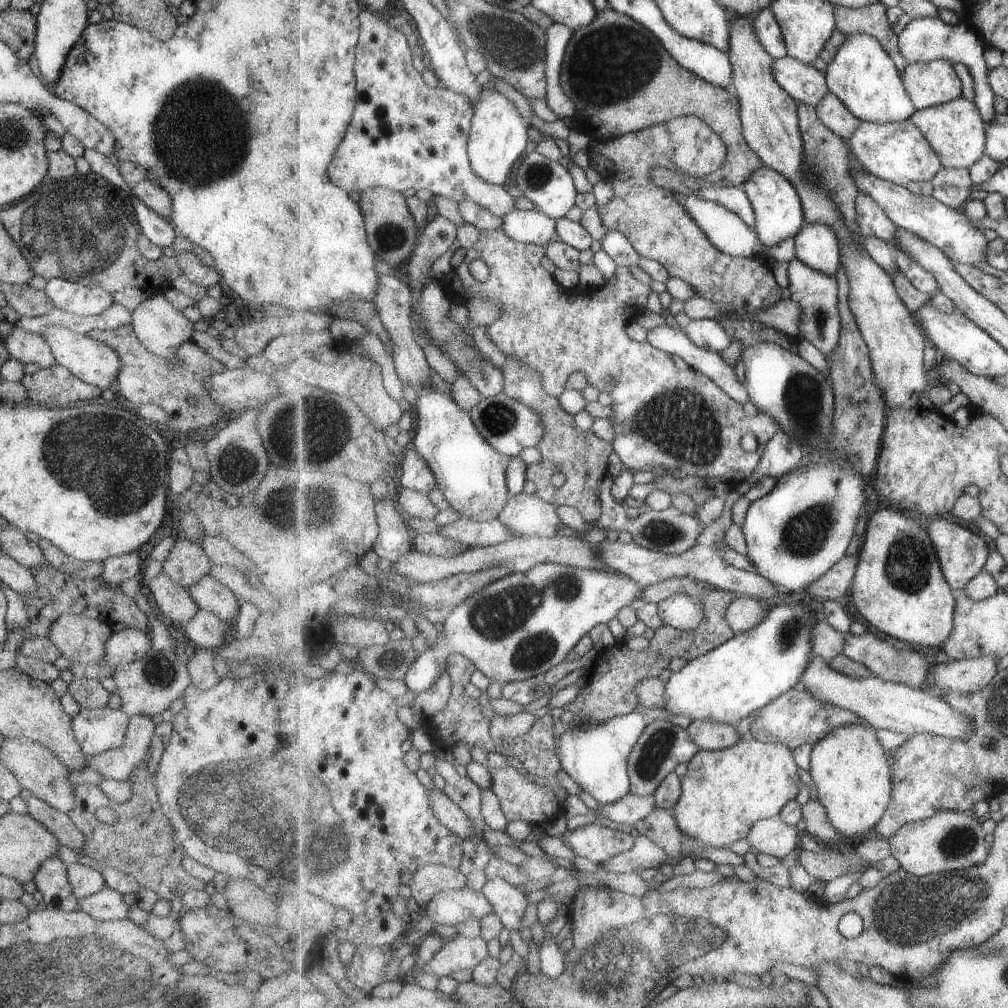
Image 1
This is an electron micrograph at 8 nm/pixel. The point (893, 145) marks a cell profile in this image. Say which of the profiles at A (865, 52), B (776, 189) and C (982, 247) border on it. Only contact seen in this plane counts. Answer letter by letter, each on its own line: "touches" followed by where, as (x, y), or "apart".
A: touches (884, 122)
B: apart
C: touches (886, 179)

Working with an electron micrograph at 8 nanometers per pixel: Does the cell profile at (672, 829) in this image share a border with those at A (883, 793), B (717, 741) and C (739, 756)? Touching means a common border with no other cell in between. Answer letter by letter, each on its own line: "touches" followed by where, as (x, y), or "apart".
A: apart
B: apart
C: touches (677, 823)

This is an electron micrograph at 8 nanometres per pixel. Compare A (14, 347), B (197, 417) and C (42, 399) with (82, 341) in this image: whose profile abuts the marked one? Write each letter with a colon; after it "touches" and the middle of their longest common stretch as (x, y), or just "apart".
A: touches (49, 349)
B: touches (108, 347)
C: touches (78, 377)

